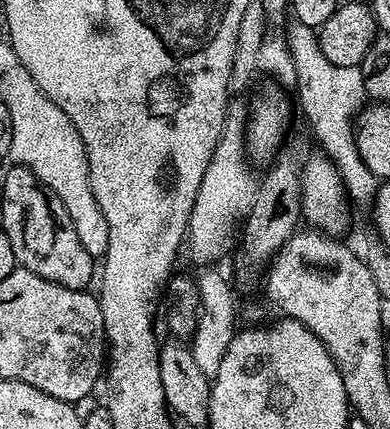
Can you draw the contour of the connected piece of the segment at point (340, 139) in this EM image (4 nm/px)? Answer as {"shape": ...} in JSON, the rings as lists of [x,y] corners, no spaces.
{"shape":[[[297,22],[289,25],[287,46],[291,50],[292,62],[295,64],[294,84],[298,88],[298,100],[302,103],[302,112],[306,115],[315,138],[323,147],[321,149],[324,154],[333,162],[343,178],[369,177],[368,166],[364,166],[354,141],[356,117],[368,100],[361,67],[332,66],[332,62],[324,58],[324,50],[320,50],[317,31]]]}

